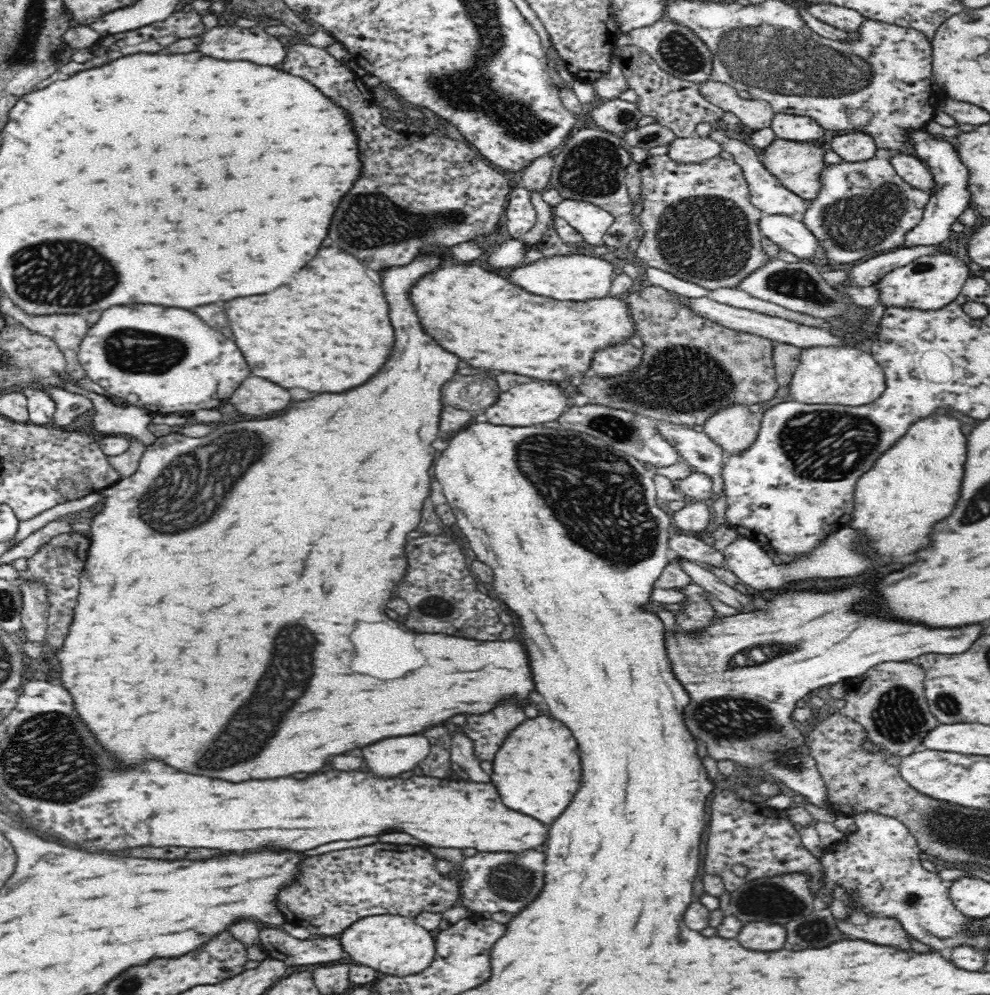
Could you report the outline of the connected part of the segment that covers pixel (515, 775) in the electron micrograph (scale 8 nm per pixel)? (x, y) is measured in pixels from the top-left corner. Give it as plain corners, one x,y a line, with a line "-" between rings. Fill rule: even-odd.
540,716
522,724
506,740
494,760
492,782
506,806
551,824
570,806
582,780
578,744
572,732
558,720

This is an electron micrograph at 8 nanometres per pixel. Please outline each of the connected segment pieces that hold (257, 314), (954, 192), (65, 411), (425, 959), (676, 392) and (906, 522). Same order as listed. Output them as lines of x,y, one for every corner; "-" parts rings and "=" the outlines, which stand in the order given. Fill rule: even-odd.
322,248
290,284
266,296
246,296
224,302
222,308
228,316
234,342
242,350
252,376
266,378
286,390
304,388
318,394
340,394
362,386
382,370
394,346
388,304
382,298
380,286
368,278
364,264
340,248
=
928,131
914,132
914,148
917,158
932,171
933,187
918,226
906,232
901,248
938,247
950,236
951,226
968,208
973,209
973,196
970,191
970,169
960,159
951,140
944,141
933,137
=
44,388
43,390
48,392
57,404
56,414
48,427
65,430
68,424
76,420
76,417
94,409
92,399
80,392
72,392
64,388
=
405,916
366,917
358,920
358,924
352,924
352,928
346,930
340,938
342,938
344,950
352,956
354,962
400,978
424,972
437,955
434,936
430,931
419,925
415,919
=
652,284
628,294
626,307
635,335
644,342
641,348
642,360
638,368
631,369
632,372
607,377
582,376
584,380
580,386
576,386
576,392
586,396
588,404
635,412
657,422
666,421
692,427
702,425
713,412
727,405
766,403
778,390
773,361
774,340
750,332
740,332
710,320
702,316
692,304
682,300
681,295
=
930,413
910,424
905,433
876,459
872,470
858,480
853,495
853,519
849,524
868,535
870,546
874,546
880,555
904,556
906,552
912,552
926,542
926,534
936,520
952,512
954,502
958,500
966,460
966,432
968,430
954,414

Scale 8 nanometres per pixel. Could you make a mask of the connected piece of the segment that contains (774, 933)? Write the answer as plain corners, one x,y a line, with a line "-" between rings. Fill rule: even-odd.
767,922
744,923
744,930
738,936
738,942
744,948
760,950
760,952
774,952
782,950
786,944
786,928
780,924
768,924

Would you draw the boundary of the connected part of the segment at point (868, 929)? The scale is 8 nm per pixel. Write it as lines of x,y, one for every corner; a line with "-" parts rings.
868,918
867,924
842,924
838,919
838,926
850,934
854,940
867,940
884,946
892,946
904,952
912,952
912,944
906,938
906,932
900,928
894,918

